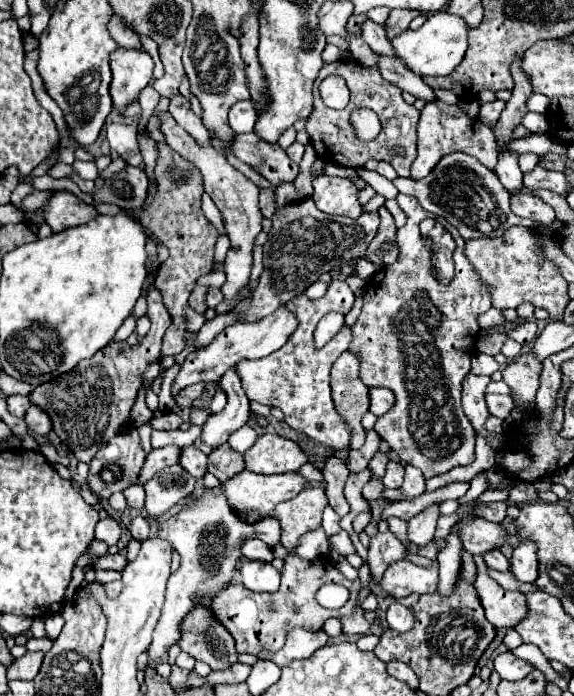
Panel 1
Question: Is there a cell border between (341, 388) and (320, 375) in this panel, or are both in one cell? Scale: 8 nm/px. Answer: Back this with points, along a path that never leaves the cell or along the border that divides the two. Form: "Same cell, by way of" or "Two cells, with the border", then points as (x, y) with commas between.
Two cells, with the border (348, 350), (344, 351), (340, 358), (332, 365), (330, 387), (336, 411), (340, 413), (349, 425), (351, 447)

